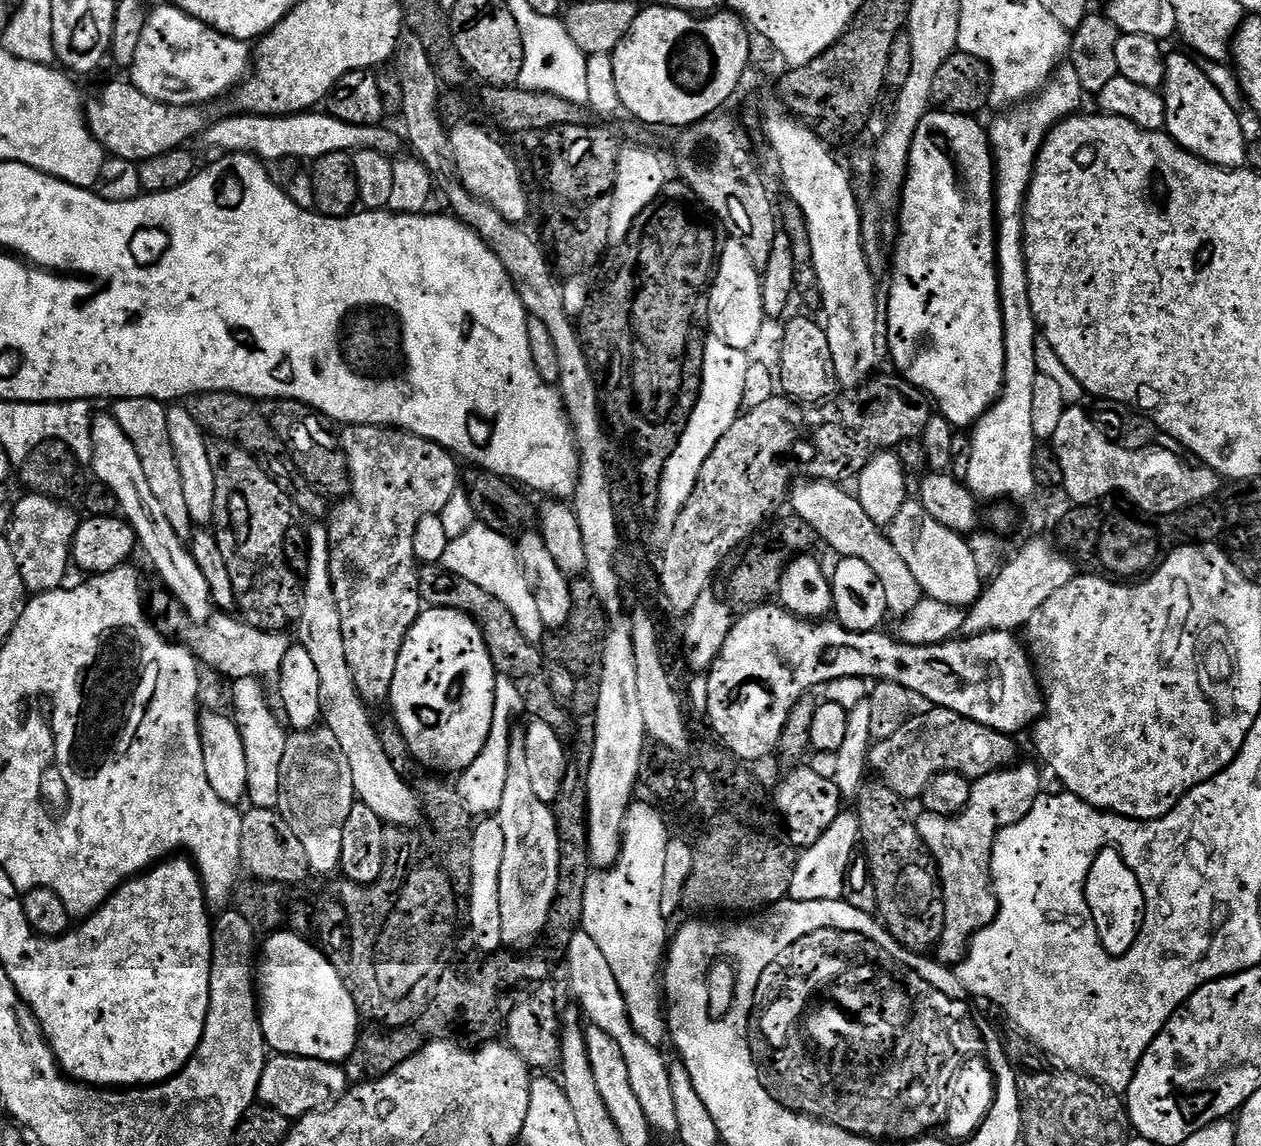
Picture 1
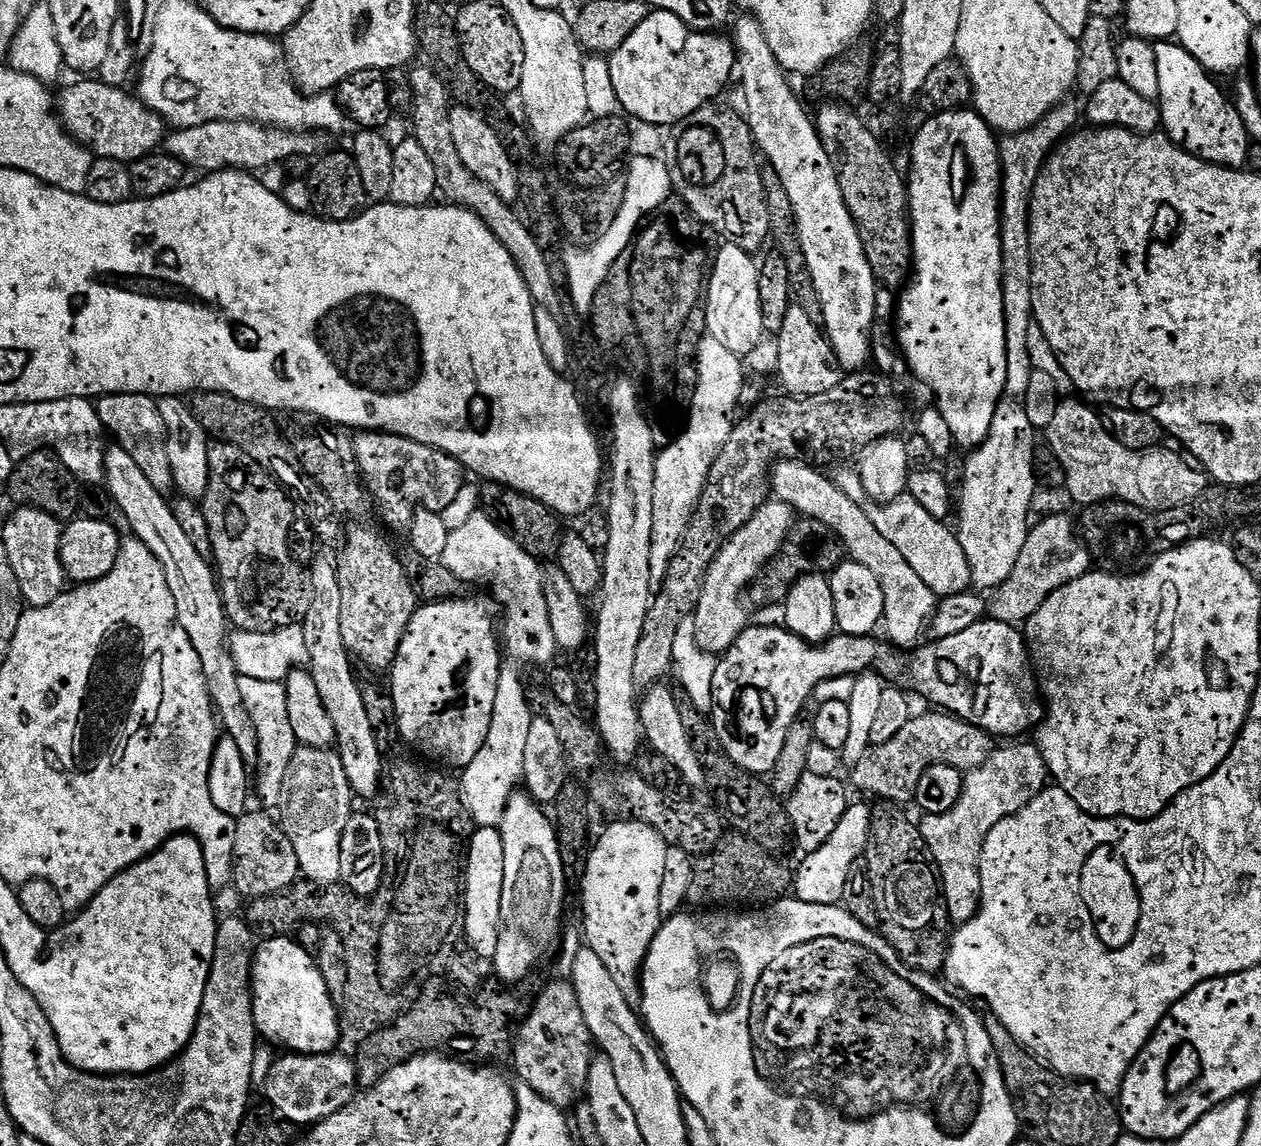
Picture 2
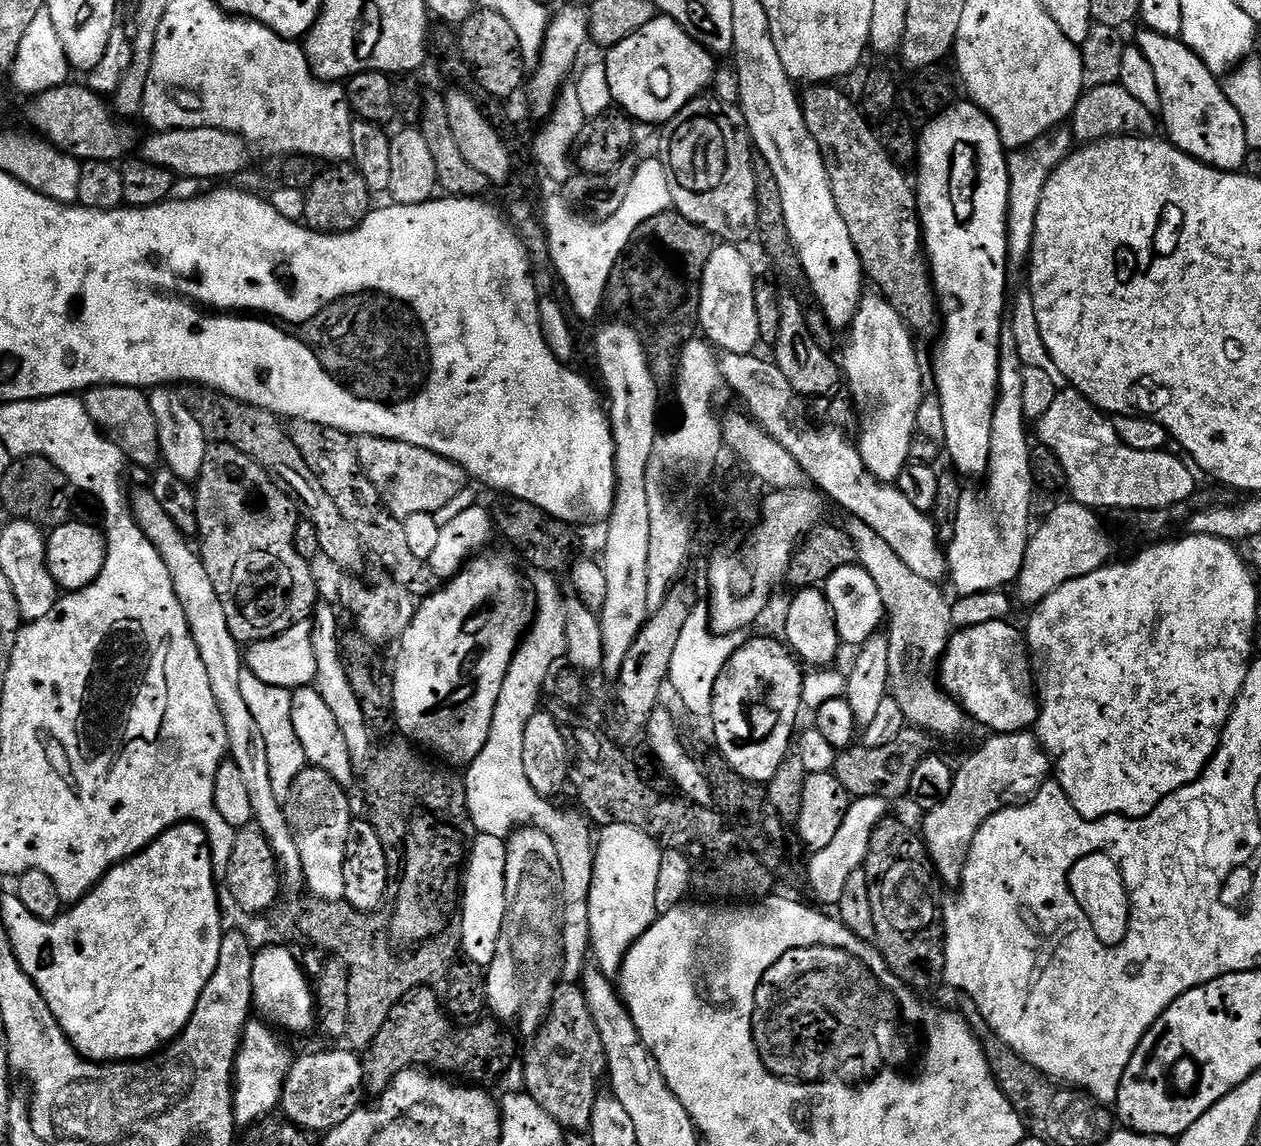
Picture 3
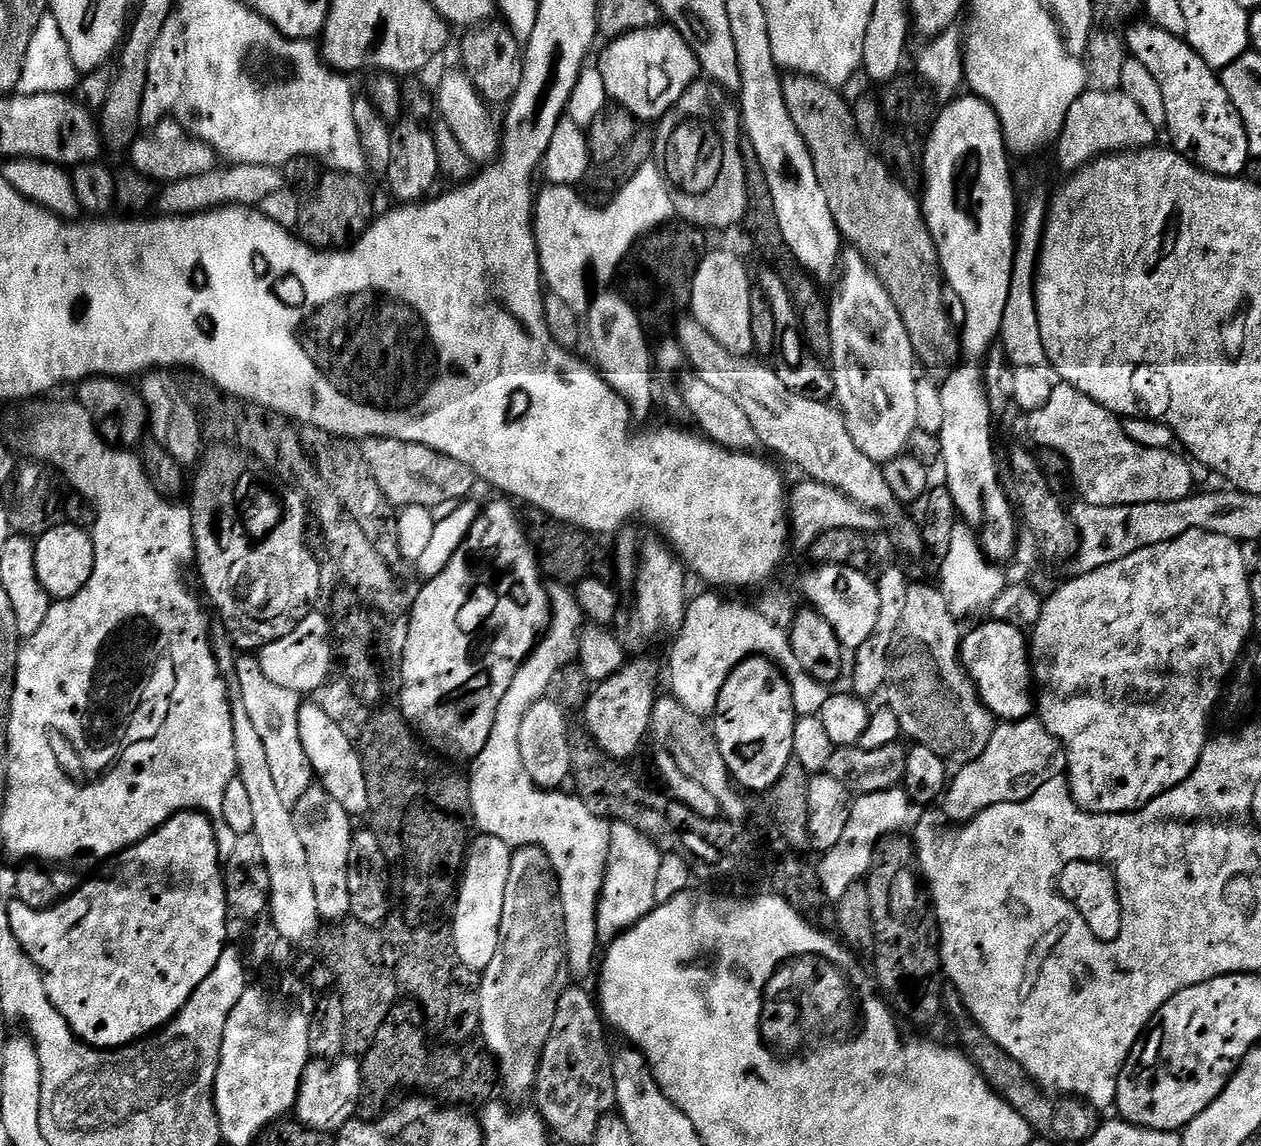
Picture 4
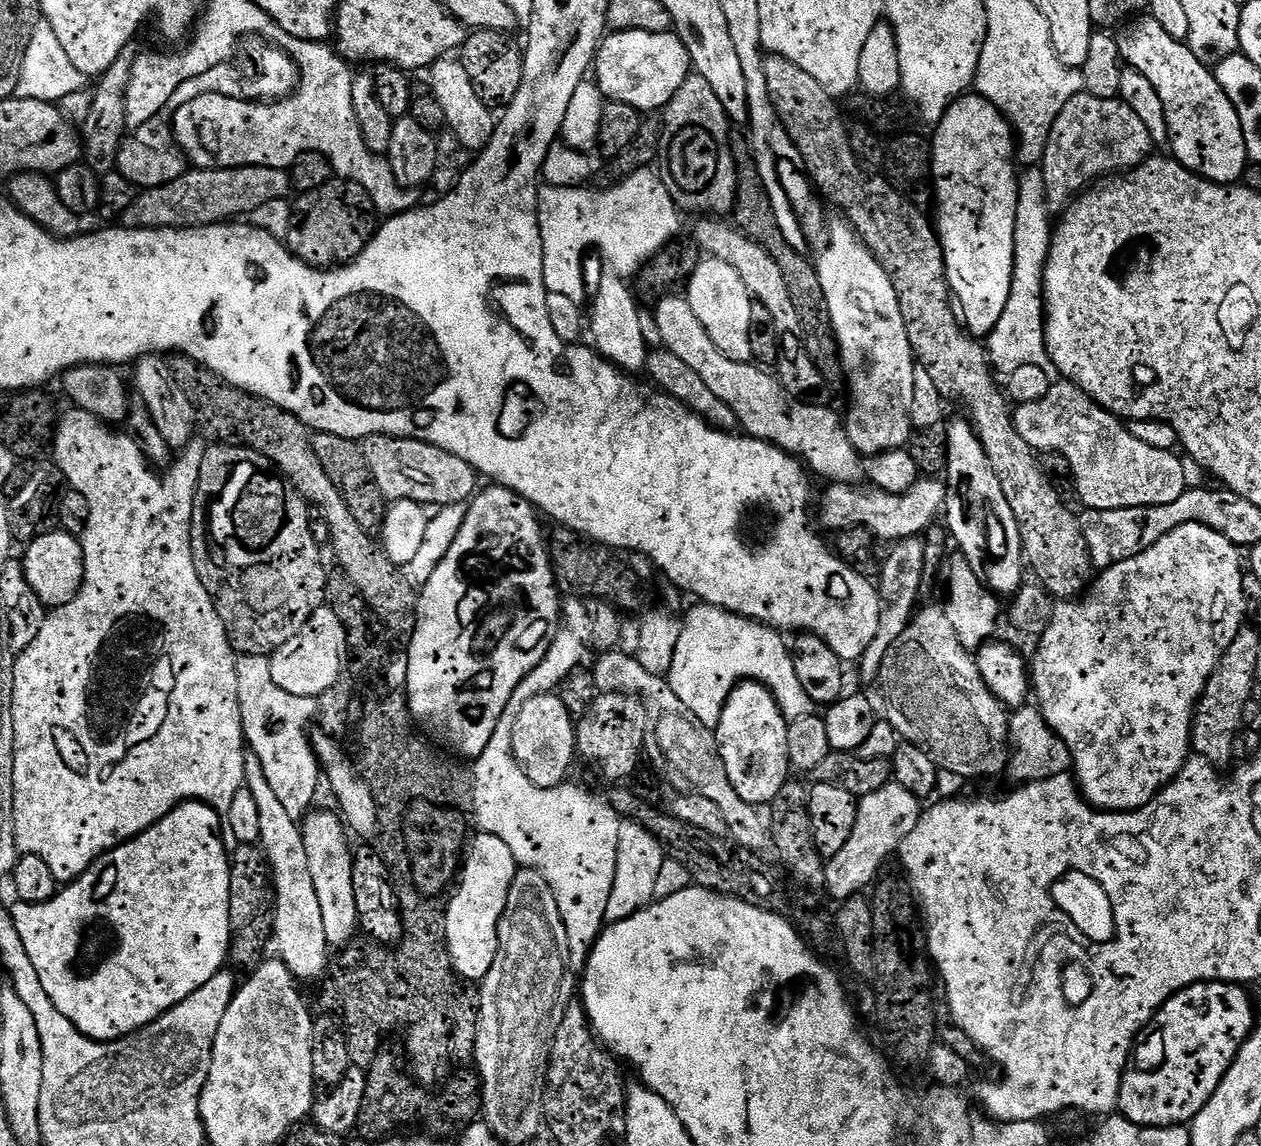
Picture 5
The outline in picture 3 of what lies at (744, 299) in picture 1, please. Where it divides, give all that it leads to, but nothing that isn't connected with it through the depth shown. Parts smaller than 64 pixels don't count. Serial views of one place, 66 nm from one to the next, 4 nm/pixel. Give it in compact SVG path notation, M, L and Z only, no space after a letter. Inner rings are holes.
M724 242L710 254L710 262L706 262L700 283L698 324L699 327L704 327L703 335L721 353L750 356L757 351L756 344L761 343L758 310L754 310L754 290L758 280L757 277L752 277L751 262L738 249L740 248L735 243Z

